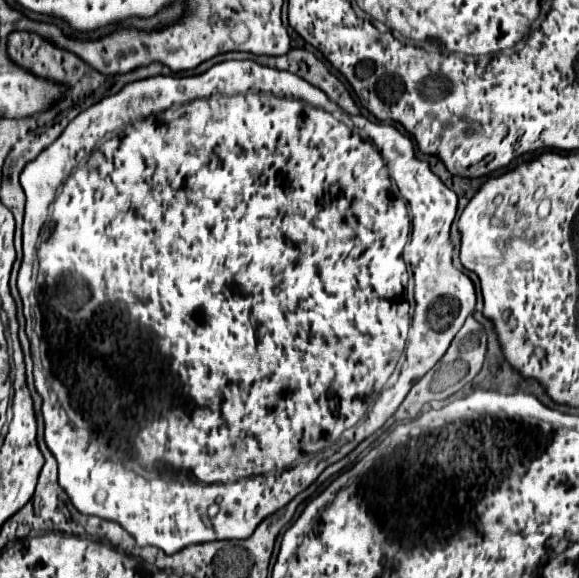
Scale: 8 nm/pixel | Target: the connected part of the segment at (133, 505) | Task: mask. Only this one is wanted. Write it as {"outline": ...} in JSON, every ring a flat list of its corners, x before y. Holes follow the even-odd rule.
{"outline":[[229,60,229,62,221,62,215,64,213,68,209,68,207,72,199,74,199,76,183,76,183,78,173,78,173,76,155,76,149,80,139,80,139,82,131,82,125,88,121,88,117,94,103,98,101,102,89,106,87,110,83,110,75,120,71,120,65,128,65,132,61,132,61,136,49,146,45,148,33,162,29,162,23,172,21,172,21,188,25,192,26,203,25,213,22,226,22,249,23,262,17,277,17,288,23,302,29,302,31,294,37,294,37,284,39,284,39,296,37,296,37,306,39,306,39,324,41,324,41,358,45,364,45,354,49,360,49,372,51,376,51,386,47,380,47,372,40,363,35,363,34,374,35,388,42,397,42,414,44,418,44,440,47,448,51,450,51,454,57,460,59,466,59,486,67,492,67,496,71,498,73,506,81,512,81,514,89,514,89,516,99,516,103,520,111,520,121,524,137,542,137,546,157,546,161,548,165,554,175,554,179,550,183,550,185,546,191,544,203,544,203,542,213,542,213,540,241,540,241,538,249,538,255,528,259,526,261,520,265,520,267,516,271,516,273,512,277,512,279,508,283,508,289,500,293,500,299,492,303,492,311,482,317,480,317,476,335,460,347,456,363,438,371,436,377,428,381,428,385,424,385,420,389,416,395,414,395,410,399,408,399,404,405,400,407,392,411,390,411,386,425,376,425,372,429,372,439,358,445,354,445,350,449,348,453,336,459,332,459,328,463,326,465,318,473,312,475,308,475,286,471,282,471,278,467,274,463,274,461,270,455,268,453,264,453,250,455,246,451,244,451,236,447,238,447,232,451,230,455,212,457,212,457,194,447,188,439,176,433,174,433,170,429,168,427,162,417,160,415,158,415,150,413,150,413,142,407,134,401,134,395,126,391,124,381,124,381,122,373,122,365,116,351,116,353,124,359,130,365,130,365,138,357,136,357,132,353,128,349,128,345,122,337,120,331,112,329,112,329,104,331,100,325,96,325,92,321,92,319,88,313,88,309,82,301,80,295,74,283,72,283,70,273,70,269,66,261,66,257,62,251,60],[35,258,39,262,39,276,37,276,37,284,35,284],[407,273,410,276,415,276,415,310,411,312,411,304,405,298,405,288,407,288],[83,422,91,422,91,428,83,426],[347,428,355,428,355,436,353,440,345,442,339,446,341,434],[313,454,313,458,305,464,293,464,297,460,301,460,303,456],[179,470,179,480,165,480,171,478,169,474],[221,498,219,503,220,512,209,518,207,510,211,504,217,504,217,500]]}

